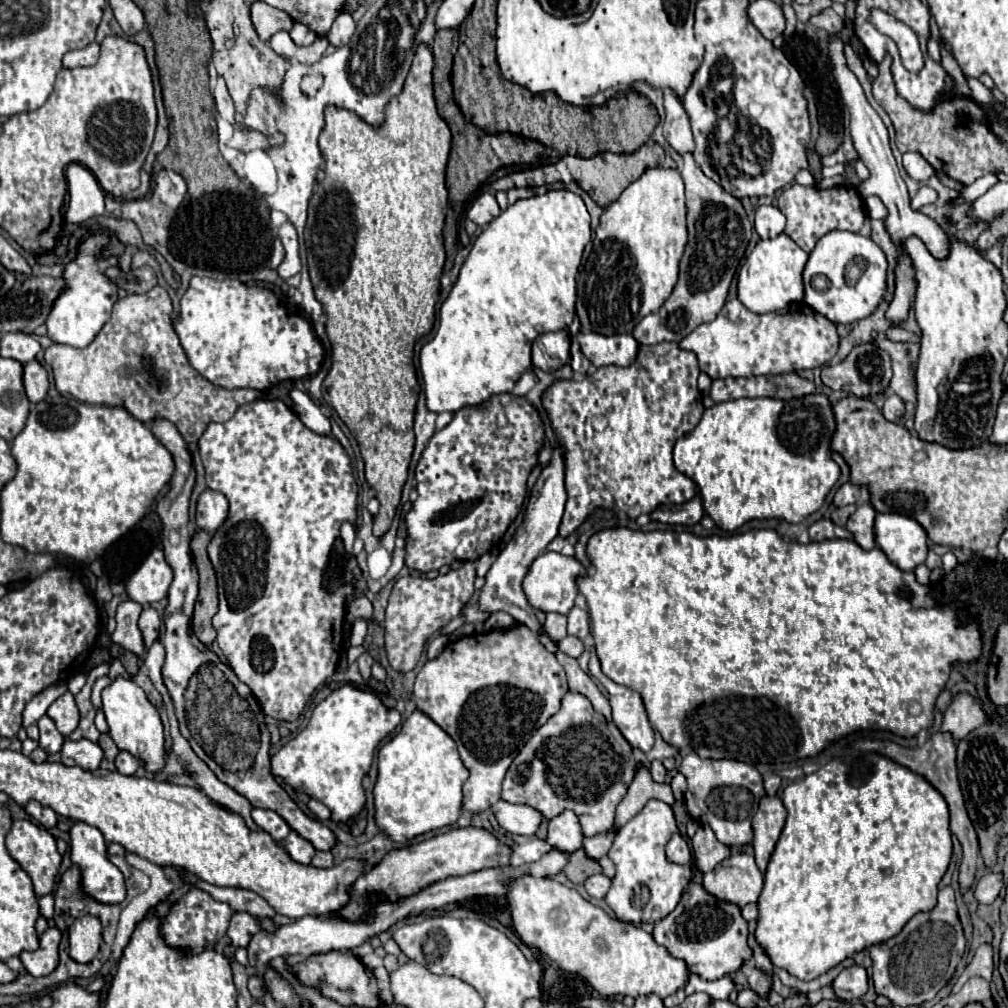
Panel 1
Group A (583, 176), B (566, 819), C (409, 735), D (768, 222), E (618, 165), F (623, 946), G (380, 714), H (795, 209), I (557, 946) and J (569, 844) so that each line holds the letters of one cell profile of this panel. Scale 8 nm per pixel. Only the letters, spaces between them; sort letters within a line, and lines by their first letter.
A E
B J
C
D
F I
G
H

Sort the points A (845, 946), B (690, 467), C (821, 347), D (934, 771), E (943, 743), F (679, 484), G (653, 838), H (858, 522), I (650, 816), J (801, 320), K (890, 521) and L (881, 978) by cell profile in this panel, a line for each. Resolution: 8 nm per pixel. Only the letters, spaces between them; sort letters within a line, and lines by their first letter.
A
B
C J
D E
F
G I
H
K
L

